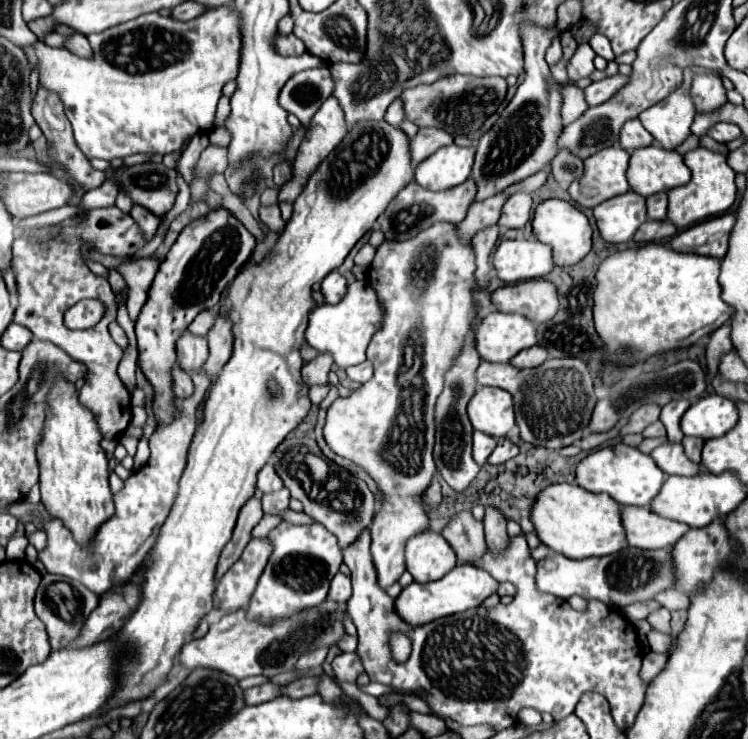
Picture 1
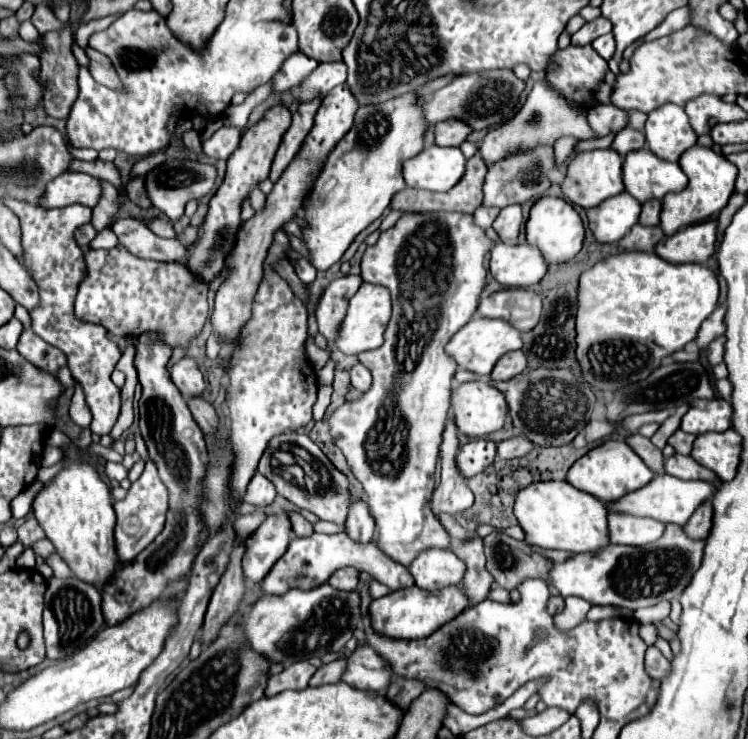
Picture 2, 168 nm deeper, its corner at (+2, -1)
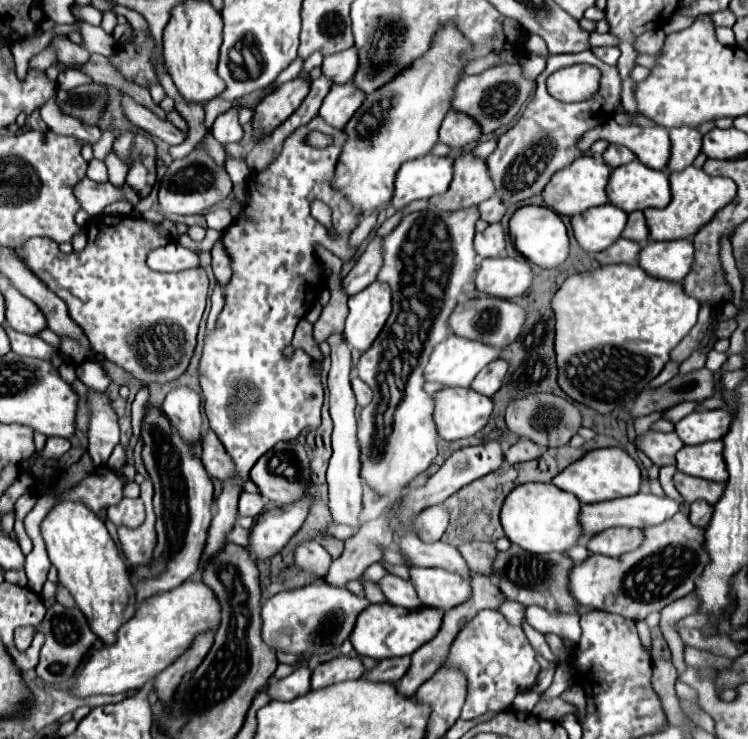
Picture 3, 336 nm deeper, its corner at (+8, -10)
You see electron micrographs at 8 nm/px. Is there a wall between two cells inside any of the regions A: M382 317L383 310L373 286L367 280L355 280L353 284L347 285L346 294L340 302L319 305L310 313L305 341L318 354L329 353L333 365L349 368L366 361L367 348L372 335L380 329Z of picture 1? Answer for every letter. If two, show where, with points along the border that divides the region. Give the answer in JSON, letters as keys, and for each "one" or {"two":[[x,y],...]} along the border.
{"A":"one"}

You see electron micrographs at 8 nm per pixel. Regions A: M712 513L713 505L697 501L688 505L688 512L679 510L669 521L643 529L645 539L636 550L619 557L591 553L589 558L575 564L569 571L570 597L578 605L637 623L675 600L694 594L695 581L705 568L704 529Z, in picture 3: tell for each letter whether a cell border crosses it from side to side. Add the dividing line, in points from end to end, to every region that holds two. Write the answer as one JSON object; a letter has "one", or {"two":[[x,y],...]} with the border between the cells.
{"A":{"two":[[687,512],[688,520],[694,526],[703,529]]}}

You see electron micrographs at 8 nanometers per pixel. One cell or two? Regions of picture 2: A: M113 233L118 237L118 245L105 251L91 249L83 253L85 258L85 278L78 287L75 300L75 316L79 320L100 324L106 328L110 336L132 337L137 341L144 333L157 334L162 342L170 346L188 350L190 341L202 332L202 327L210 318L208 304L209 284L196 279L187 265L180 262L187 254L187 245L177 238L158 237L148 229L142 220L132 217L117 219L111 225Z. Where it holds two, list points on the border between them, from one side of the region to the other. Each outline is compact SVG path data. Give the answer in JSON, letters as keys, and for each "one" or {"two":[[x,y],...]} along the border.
{"A":{"two":[[118,244],[142,258],[179,262]]}}

